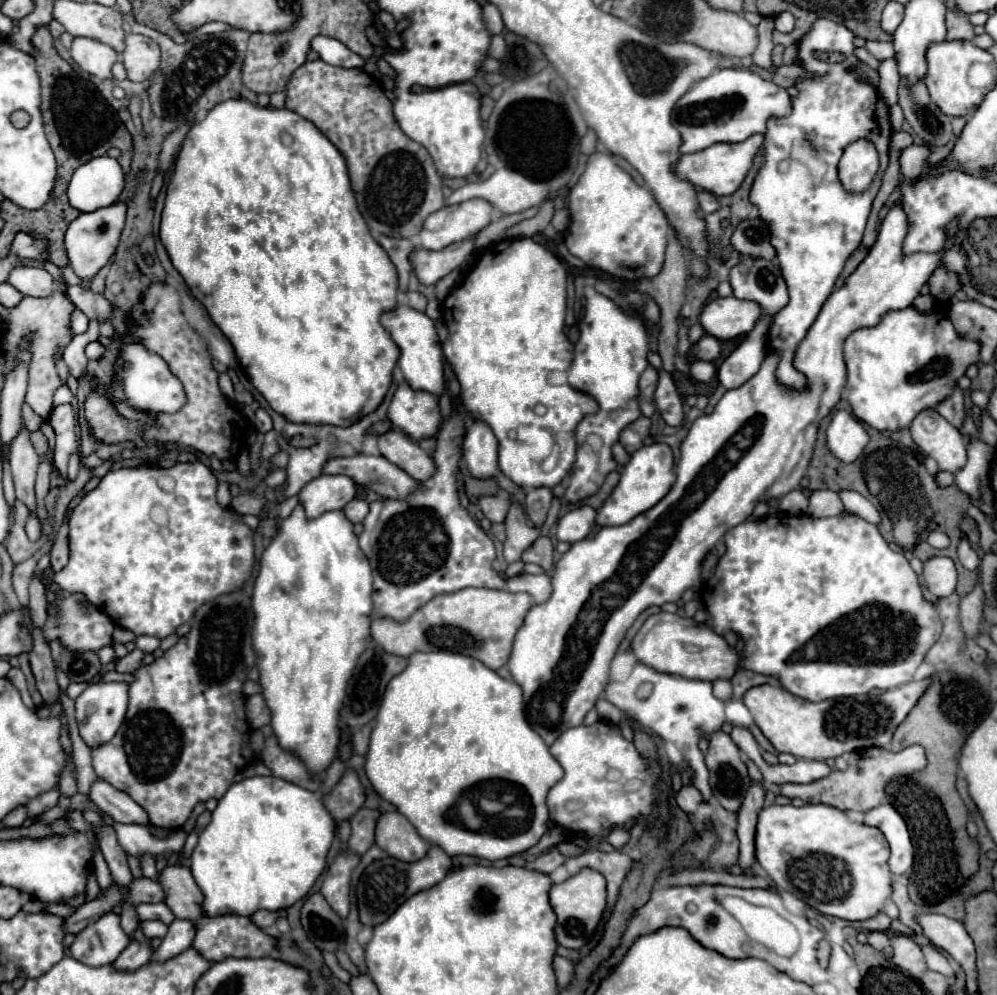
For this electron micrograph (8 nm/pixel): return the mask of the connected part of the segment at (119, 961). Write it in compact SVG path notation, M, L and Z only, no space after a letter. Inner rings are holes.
M132 940L128 944L128 948L116 958L114 966L118 970L138 970L140 966L148 964L152 960L152 948L148 942L138 942L138 940Z

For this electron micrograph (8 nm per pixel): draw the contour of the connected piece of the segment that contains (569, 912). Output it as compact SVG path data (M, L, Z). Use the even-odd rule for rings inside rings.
M582 868L580 872L570 876L568 880L564 880L560 884L552 884L550 904L552 904L552 910L558 918L556 928L554 928L558 944L562 944L566 948L574 948L574 950L582 948L588 942L588 938L594 934L598 920L602 916L602 910L606 906L604 876L592 868Z

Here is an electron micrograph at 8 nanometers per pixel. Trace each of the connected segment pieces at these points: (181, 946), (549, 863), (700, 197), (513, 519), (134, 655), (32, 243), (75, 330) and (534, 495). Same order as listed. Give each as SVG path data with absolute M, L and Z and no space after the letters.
M174 920L160 948L154 950L154 960L164 962L184 950L188 950L196 936L196 924L192 920Z
M550 850L550 852L544 852L544 854L540 854L538 858L526 862L524 868L536 870L536 872L540 872L540 874L548 874L548 876L550 876L560 864L564 864L564 856L558 854L556 850Z
M698 192L696 194L696 200L698 200L698 206L700 206L700 210L704 212L704 214L708 214L708 212L714 212L716 208L718 208L718 200L716 200L716 196L714 194L710 194L710 192Z
M512 500L510 510L506 514L506 542L504 542L504 558L508 564L520 560L522 552L542 534L538 528L526 524L526 514L520 502Z
M132 650L130 654L126 654L124 658L120 658L120 660L116 660L116 672L134 672L140 664L142 664L142 656L144 656L144 652L142 650Z
M16 234L12 248L22 258L44 258L44 246L40 246L36 238L28 238L28 234Z
M74 310L70 326L72 326L72 334L82 334L88 330L88 318L80 310Z
M530 488L526 492L526 514L530 516L530 520L534 524L544 524L548 508L550 508L550 500L552 500L552 490L550 488Z

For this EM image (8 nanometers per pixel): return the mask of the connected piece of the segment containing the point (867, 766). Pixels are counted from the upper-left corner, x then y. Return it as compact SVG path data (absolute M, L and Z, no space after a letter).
M910 746L904 748L902 752L890 752L884 748L874 748L870 758L862 758L862 764L850 764L846 770L838 770L834 768L826 778L808 782L808 784L782 784L780 786L780 794L788 796L788 798L802 798L810 804L826 804L826 806L834 806L838 810L860 810L860 812L868 812L870 808L878 806L886 792L886 784L892 778L898 776L908 776L916 770L922 770L926 766L926 756L924 756L924 748L922 746Z

